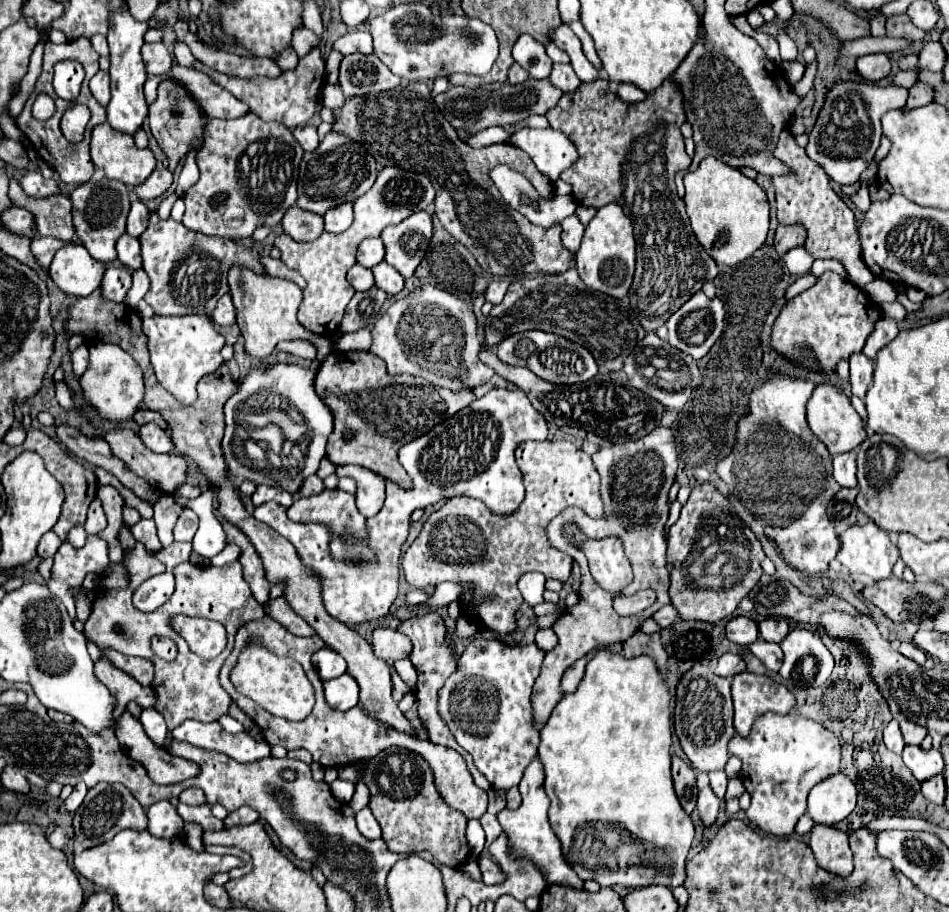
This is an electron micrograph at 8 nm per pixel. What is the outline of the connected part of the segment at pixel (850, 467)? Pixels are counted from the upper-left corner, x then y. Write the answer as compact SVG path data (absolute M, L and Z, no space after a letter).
M845 452L833 458L833 478L839 482L839 486L853 488L857 486L857 476L855 476L855 452Z

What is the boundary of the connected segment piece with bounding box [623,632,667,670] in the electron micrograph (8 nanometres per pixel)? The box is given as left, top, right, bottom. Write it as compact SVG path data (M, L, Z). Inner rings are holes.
M635 632L629 640L623 642L623 656L625 658L633 658L633 656L641 656L647 654L655 660L655 666L659 670L665 668L667 662L667 654L659 642L659 634L643 634L643 632Z

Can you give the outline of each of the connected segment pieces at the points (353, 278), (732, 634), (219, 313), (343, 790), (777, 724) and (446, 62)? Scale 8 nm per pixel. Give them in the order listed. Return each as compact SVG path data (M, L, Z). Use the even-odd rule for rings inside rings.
M355 264L355 266L347 272L347 280L349 280L349 284L351 284L355 290L359 290L359 292L365 292L365 290L369 290L369 288L375 286L375 278L373 278L371 270L369 270L369 268L363 268L361 264Z
M737 616L737 618L731 618L725 626L725 636L727 640L735 642L735 644L741 644L741 646L747 646L751 642L757 640L759 636L759 630L757 630L757 622L747 618L747 616Z
M229 294L221 296L221 300L217 302L217 308L213 312L213 320L219 326L231 326L231 324L235 324L235 306L233 306Z
M339 778L331 784L333 796L335 796L337 800L343 800L343 802L349 802L349 800L351 800L353 790L355 790L355 786L353 786L351 782L345 782L345 780L339 780Z
M767 712L759 716L747 738L735 736L729 742L729 752L741 758L743 768L739 780L751 794L747 818L765 834L787 838L793 834L797 820L807 810L809 790L823 778L839 770L841 744L837 736L819 722L807 720L795 712L785 716Z
M399 4L369 20L369 34L373 38L373 50L379 60L397 76L407 82L431 80L437 76L449 76L453 72L465 72L485 76L497 58L497 36L491 26L477 18L443 14L433 16L427 4Z

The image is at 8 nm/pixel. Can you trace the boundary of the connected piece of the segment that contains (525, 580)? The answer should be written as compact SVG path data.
M529 572L529 574L523 574L519 578L519 590L525 598L525 602L533 608L541 602L545 602L543 598L543 592L545 592L545 576L539 574L539 572Z

